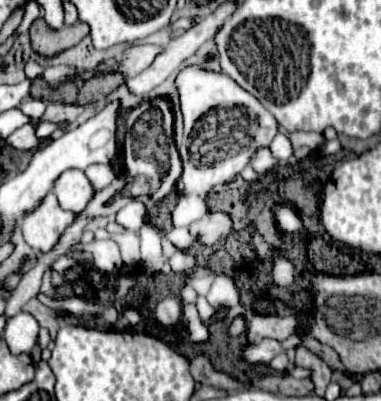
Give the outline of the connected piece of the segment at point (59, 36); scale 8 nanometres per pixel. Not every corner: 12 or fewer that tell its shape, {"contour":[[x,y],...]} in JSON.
{"contour":[[43,17],[31,29],[33,49],[55,55],[89,35],[89,25],[77,23],[51,29]]}

